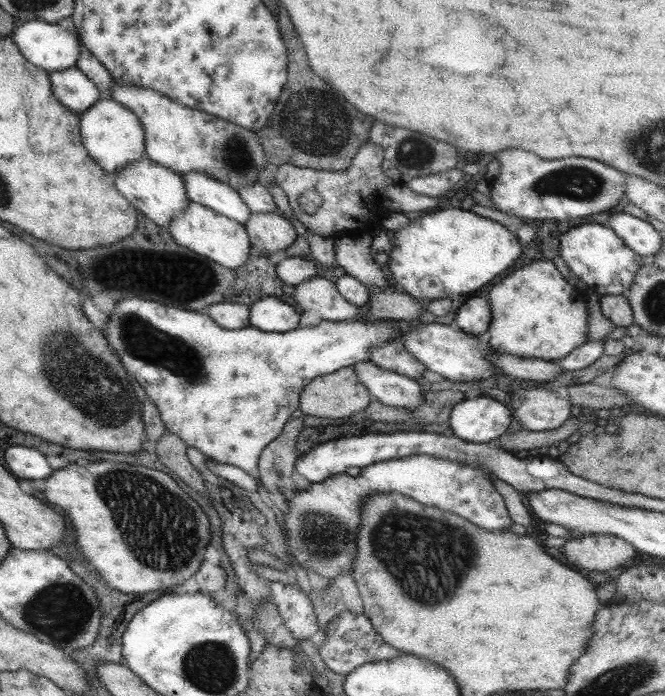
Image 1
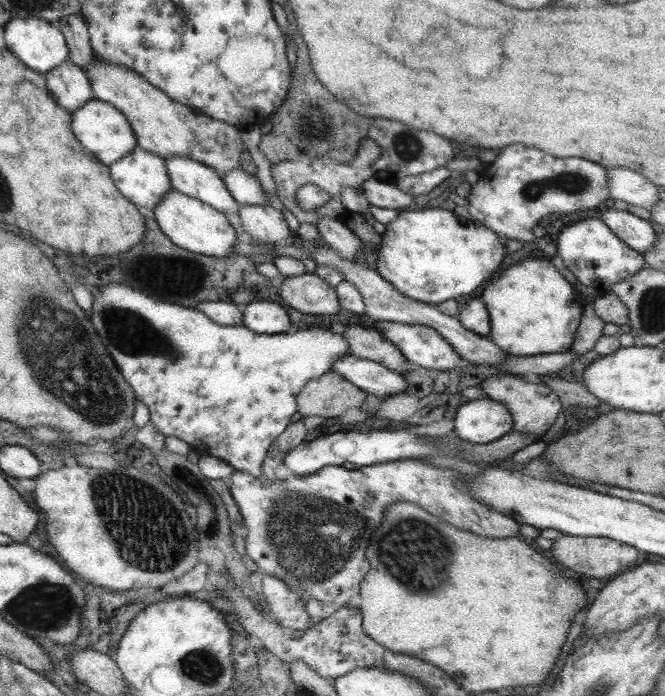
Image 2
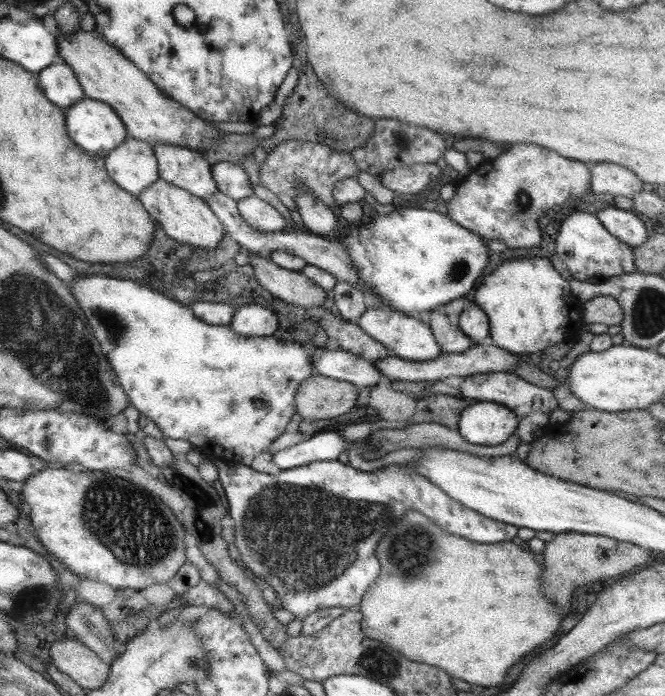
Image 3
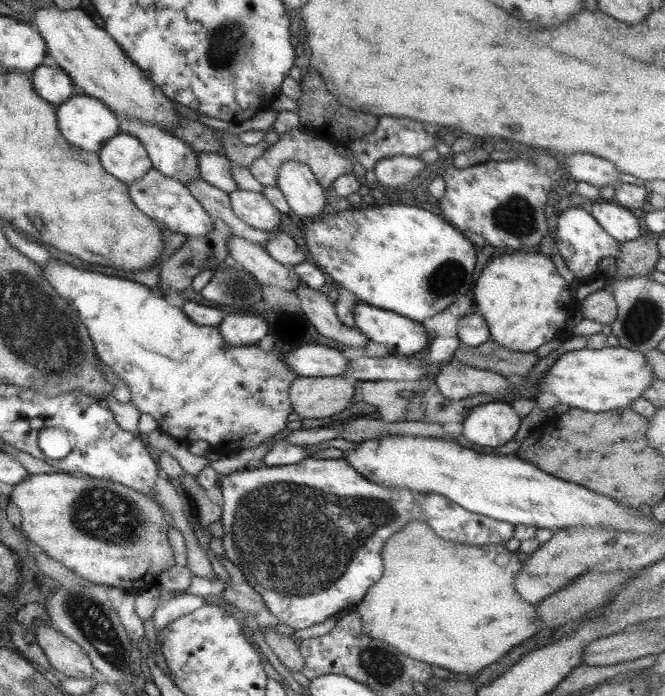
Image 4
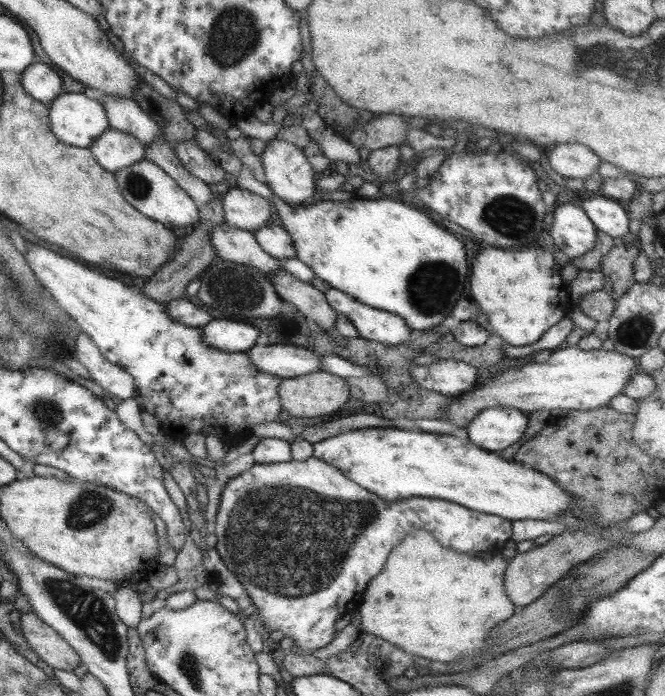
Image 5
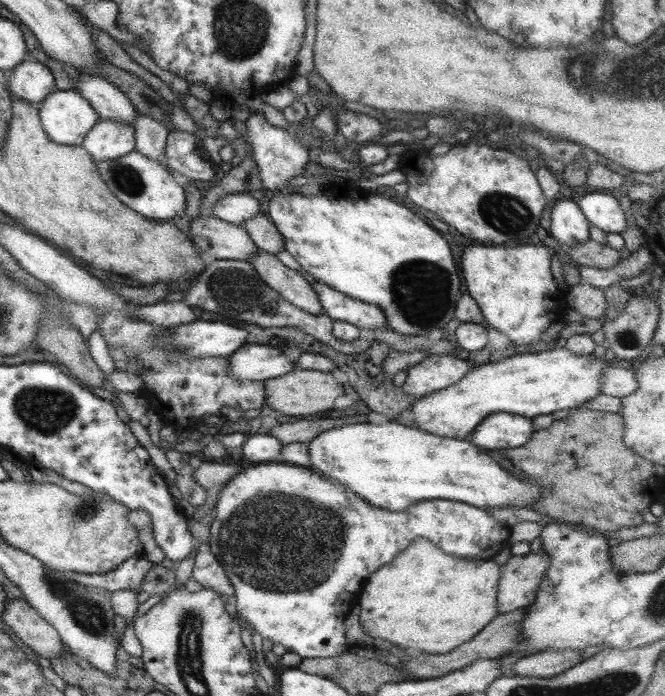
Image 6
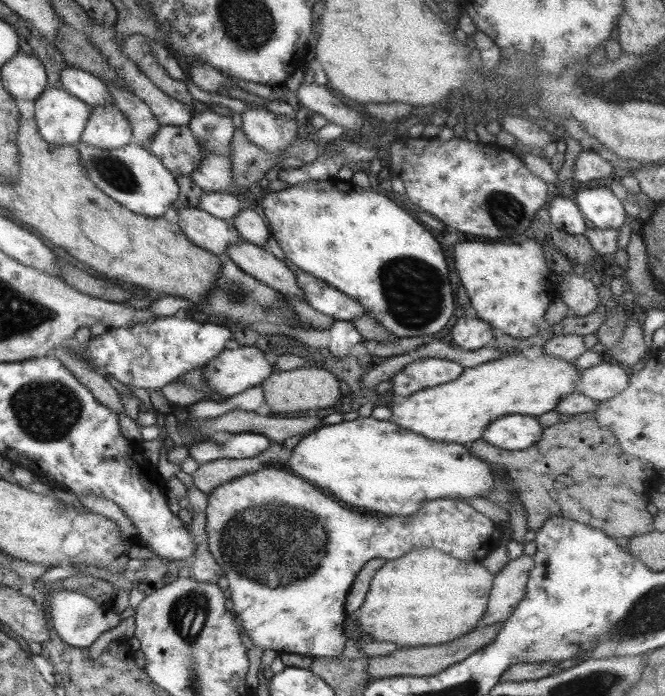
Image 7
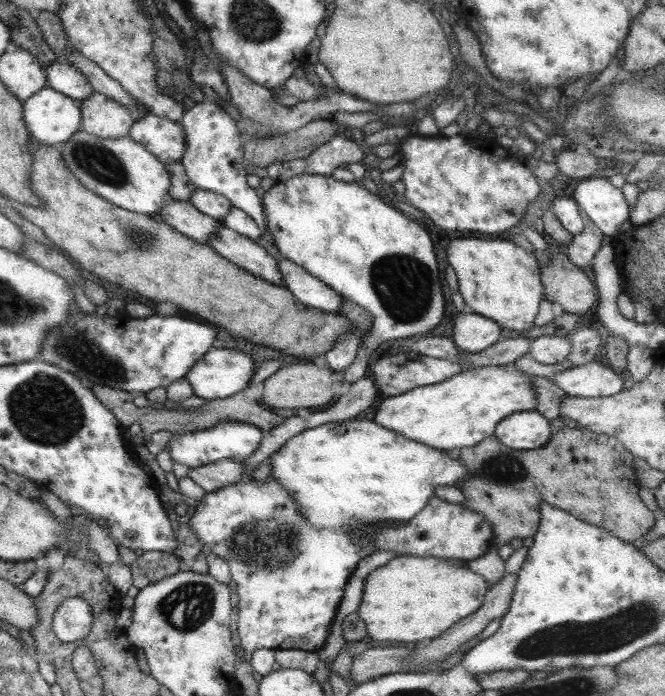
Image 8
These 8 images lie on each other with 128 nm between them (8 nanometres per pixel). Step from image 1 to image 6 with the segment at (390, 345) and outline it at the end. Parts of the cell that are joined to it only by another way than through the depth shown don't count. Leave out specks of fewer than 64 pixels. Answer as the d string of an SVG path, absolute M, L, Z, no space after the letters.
M257 251L250 254L246 261L267 286L287 302L312 315L324 313L310 284L298 271L285 267L275 255Z

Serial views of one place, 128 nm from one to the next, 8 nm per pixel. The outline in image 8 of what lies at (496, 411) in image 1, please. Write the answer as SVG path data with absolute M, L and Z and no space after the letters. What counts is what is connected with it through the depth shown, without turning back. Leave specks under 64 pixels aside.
M536 410L513 412L501 419L494 428L493 437L515 450L535 450L547 444L551 436L548 421Z

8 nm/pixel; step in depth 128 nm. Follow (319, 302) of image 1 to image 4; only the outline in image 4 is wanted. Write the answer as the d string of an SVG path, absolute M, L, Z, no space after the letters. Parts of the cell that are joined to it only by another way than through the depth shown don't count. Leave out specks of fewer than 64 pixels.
M231 235L226 240L226 247L229 256L261 285L278 286L289 292L294 292L297 285L303 285L291 265L273 260L263 246L245 237Z

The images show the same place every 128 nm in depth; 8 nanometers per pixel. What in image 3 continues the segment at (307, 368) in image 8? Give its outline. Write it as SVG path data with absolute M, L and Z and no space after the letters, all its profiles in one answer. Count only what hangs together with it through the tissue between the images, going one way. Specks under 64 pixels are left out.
M313 374L296 388L296 413L304 420L335 418L356 406L357 390L352 384Z

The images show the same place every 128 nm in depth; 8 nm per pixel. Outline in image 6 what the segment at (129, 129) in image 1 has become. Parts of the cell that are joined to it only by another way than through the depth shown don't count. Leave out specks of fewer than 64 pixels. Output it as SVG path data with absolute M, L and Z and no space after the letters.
M53 90L40 102L38 119L54 144L80 147L98 114L76 90Z

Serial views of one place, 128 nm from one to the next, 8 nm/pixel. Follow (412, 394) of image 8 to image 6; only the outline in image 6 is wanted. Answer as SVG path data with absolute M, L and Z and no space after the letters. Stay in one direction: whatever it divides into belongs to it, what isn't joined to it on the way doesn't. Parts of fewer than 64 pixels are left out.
M558 346L537 354L513 355L493 363L485 363L480 358L458 383L415 400L409 408L413 413L412 426L435 436L464 440L492 413L505 412L531 419L558 410L577 409L579 404L601 394L598 389L601 374L611 365L615 363L595 359L592 354L573 355Z

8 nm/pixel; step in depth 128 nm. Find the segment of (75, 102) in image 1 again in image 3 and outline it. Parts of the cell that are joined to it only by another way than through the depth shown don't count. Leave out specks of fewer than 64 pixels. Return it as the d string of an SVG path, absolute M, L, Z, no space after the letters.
M63 62L51 63L42 68L36 77L43 96L61 109L66 109L84 96L73 71Z

